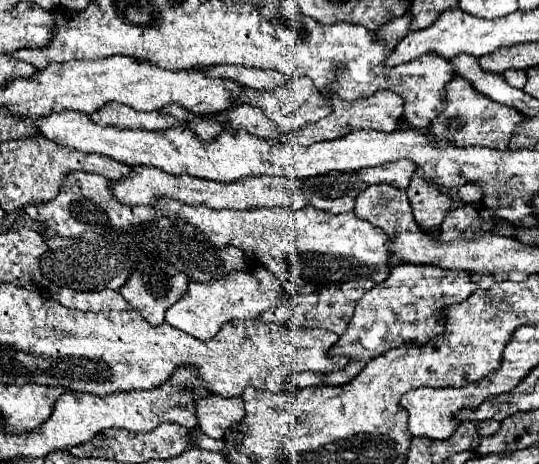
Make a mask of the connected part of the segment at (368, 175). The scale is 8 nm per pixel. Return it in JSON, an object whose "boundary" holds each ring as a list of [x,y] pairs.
{"boundary":[[[397,160],[397,162],[391,162],[391,164],[383,164],[383,166],[363,168],[357,174],[367,184],[393,184],[399,190],[407,190],[415,170],[417,170],[417,166],[413,162]]]}

